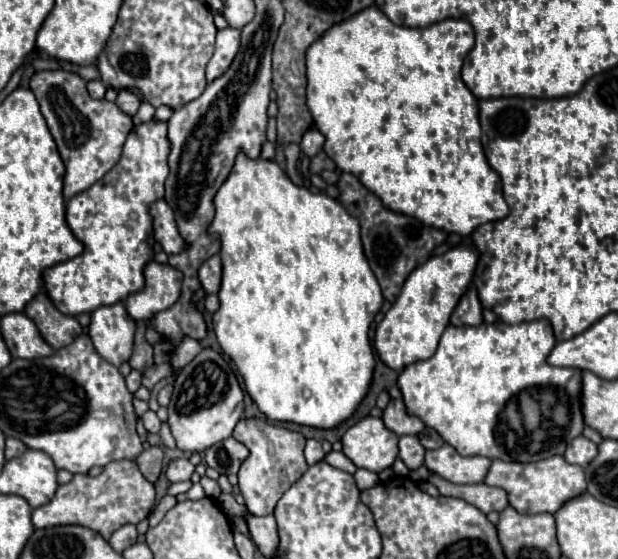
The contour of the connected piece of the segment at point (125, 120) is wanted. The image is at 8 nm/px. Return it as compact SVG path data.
M36 72L30 80L30 90L40 104L48 128L58 144L58 152L66 164L64 198L70 200L72 196L88 190L120 160L122 146L132 128L132 118L124 114L114 102L90 98L86 82L74 72Z

